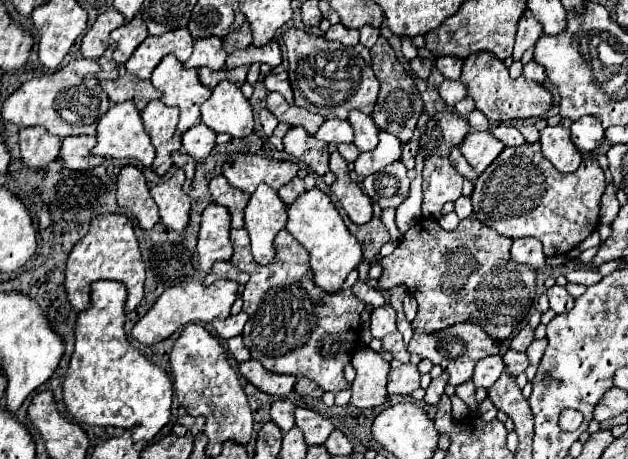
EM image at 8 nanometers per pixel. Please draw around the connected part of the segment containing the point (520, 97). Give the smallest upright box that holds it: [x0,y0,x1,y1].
[459,51,553,123]

